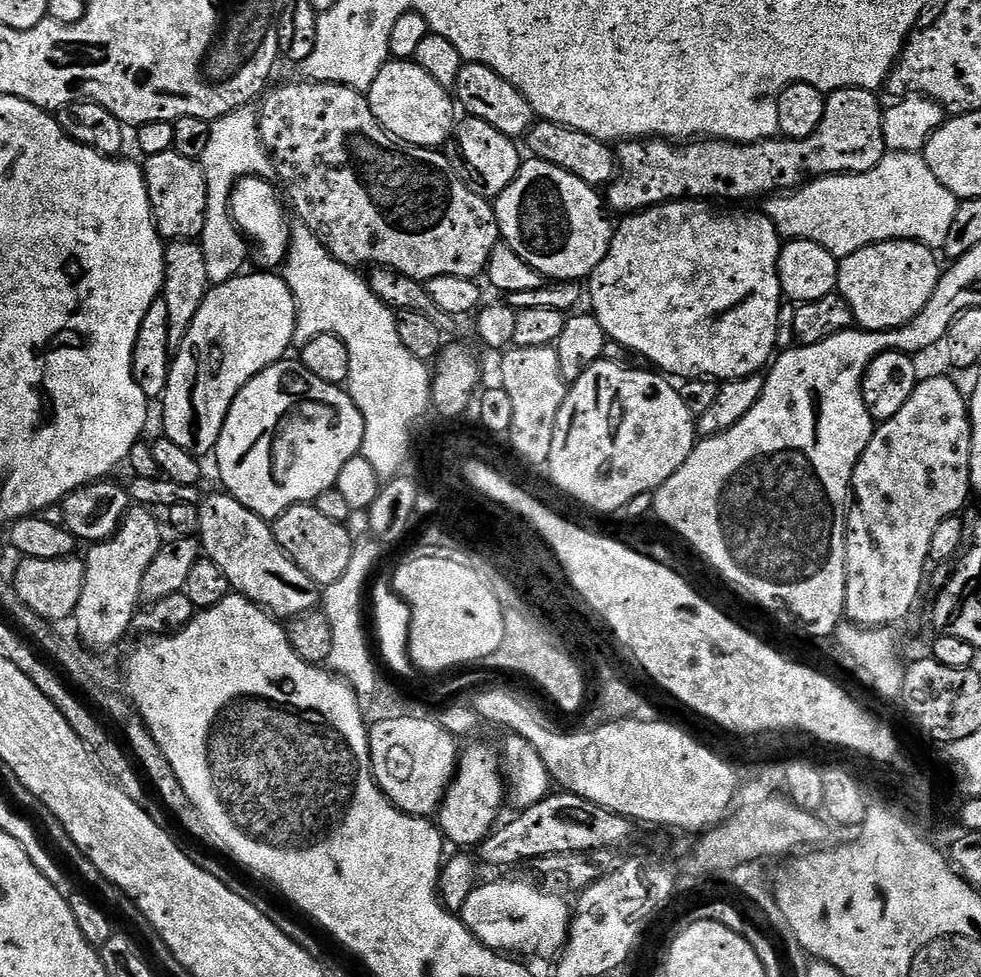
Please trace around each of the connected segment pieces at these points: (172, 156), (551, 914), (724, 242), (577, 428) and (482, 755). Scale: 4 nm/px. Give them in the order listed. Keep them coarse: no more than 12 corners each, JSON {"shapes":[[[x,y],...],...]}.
{"shapes":[[[199,159],[142,167],[161,240],[199,241],[210,215]],[[532,880],[481,883],[460,921],[501,954],[556,958],[570,904]],[[674,200],[590,277],[609,341],[677,378],[769,367],[780,231]],[[659,371],[571,381],[546,471],[619,513],[690,458],[697,417]],[[488,744],[458,756],[438,827],[456,846],[487,841],[504,800]]]}

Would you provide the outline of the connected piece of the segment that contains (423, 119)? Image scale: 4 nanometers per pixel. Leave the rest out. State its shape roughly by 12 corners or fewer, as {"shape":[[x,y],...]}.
{"shape":[[389,59],[366,89],[400,143],[435,149],[457,119],[449,89]]}

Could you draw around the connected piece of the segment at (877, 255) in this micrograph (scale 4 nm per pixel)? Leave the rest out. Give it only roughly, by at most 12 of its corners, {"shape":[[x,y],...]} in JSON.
{"shape":[[919,240],[843,257],[836,286],[866,332],[911,322],[942,264]]}

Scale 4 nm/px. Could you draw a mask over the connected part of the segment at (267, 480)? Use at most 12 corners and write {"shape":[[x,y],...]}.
{"shape":[[296,358],[234,398],[223,491],[263,520],[361,455],[362,410]]}

